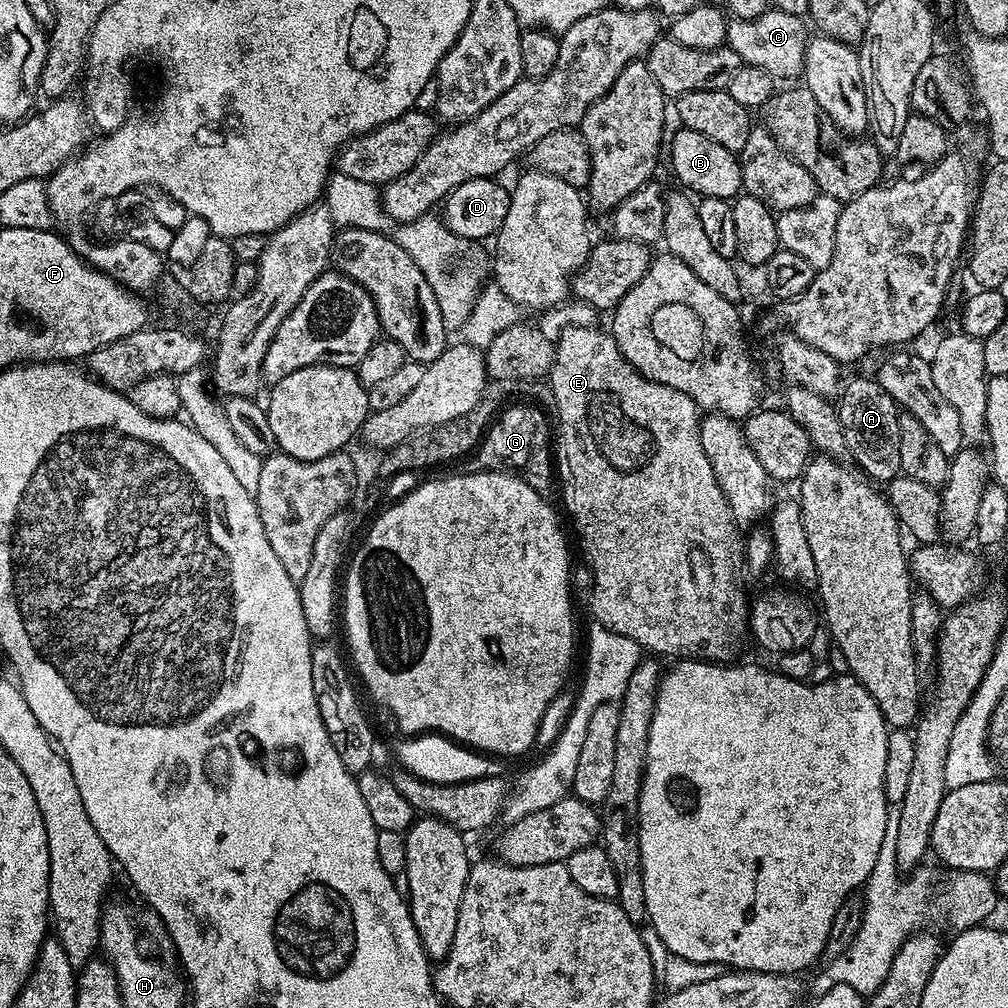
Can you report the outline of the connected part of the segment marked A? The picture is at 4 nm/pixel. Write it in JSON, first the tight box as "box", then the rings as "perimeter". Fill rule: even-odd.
{"box":[838,378,902,482],"perimeter":[[[876,378],[852,380],[845,388],[843,385],[838,396],[838,411],[851,463],[873,482],[881,482],[880,480],[889,482],[901,475],[902,457],[898,447],[898,418],[902,412],[897,402],[878,380]]]}

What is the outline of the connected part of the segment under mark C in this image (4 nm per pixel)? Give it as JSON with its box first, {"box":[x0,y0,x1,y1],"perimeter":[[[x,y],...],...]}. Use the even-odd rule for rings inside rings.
{"box":[726,8,810,81],"perimeter":[[[777,8],[763,12],[758,18],[729,19],[726,44],[745,64],[758,66],[781,81],[788,80],[791,76],[799,77],[804,70],[804,55],[810,39],[810,32],[804,29],[804,23],[801,17],[786,14]]]}

